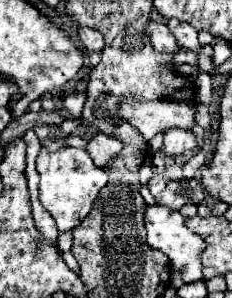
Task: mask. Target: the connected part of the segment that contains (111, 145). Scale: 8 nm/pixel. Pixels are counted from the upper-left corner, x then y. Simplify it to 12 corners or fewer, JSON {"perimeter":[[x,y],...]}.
{"perimeter":[[98,133],[88,145],[88,155],[104,167],[122,151],[114,137]]}

